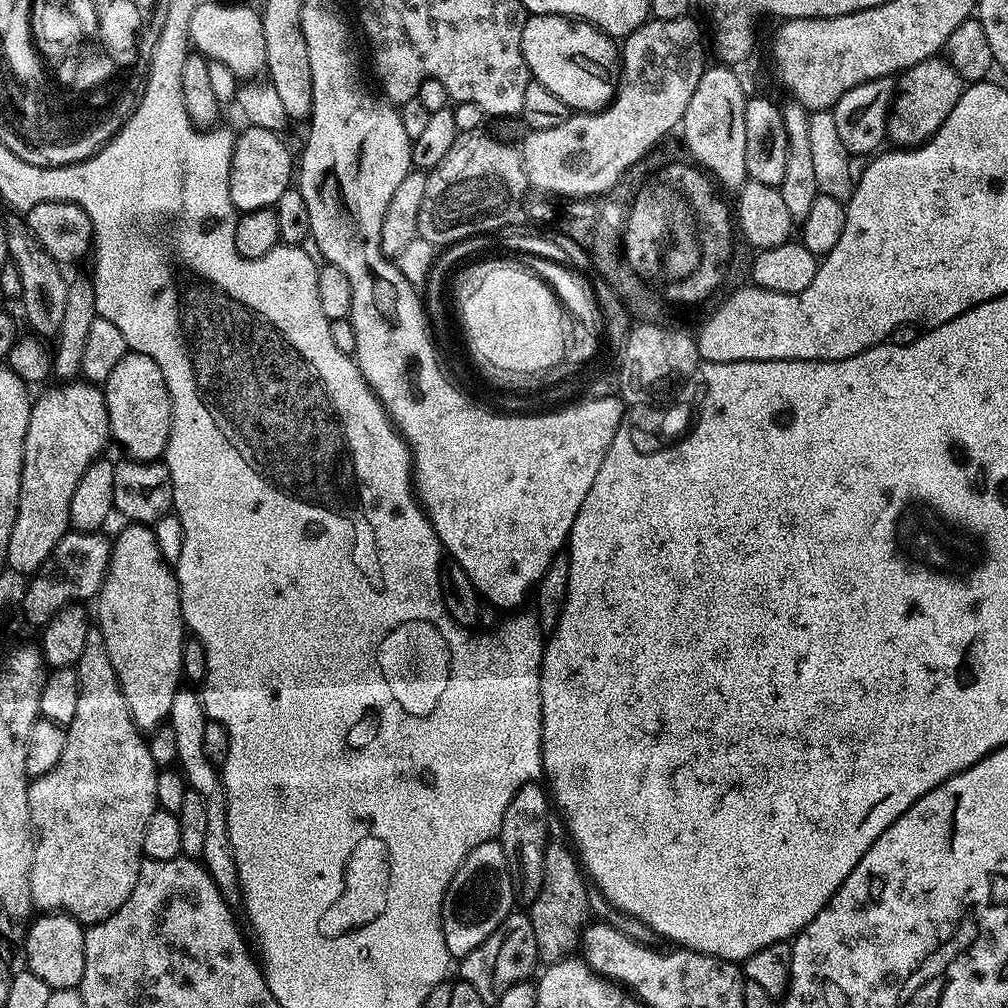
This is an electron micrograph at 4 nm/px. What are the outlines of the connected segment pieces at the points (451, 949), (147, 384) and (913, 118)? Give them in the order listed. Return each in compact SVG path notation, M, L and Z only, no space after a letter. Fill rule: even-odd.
M499 839L482 842L466 854L462 866L454 874L442 902L442 922L446 934L446 950L454 958L470 954L474 946L482 946L490 934L514 911L512 879Z
M130 350L122 362L114 366L102 391L106 402L108 430L111 439L120 443L121 450L125 452L123 455L129 460L159 461L168 448L172 399L166 378L162 378L162 370L158 370L158 362L154 362L154 358L146 358L146 354Z
M939 55L918 62L902 74L904 80L900 89L895 89L892 97L892 109L888 112L888 140L896 146L919 146L929 140L946 122L950 110L964 93L965 81L950 65L947 59Z

